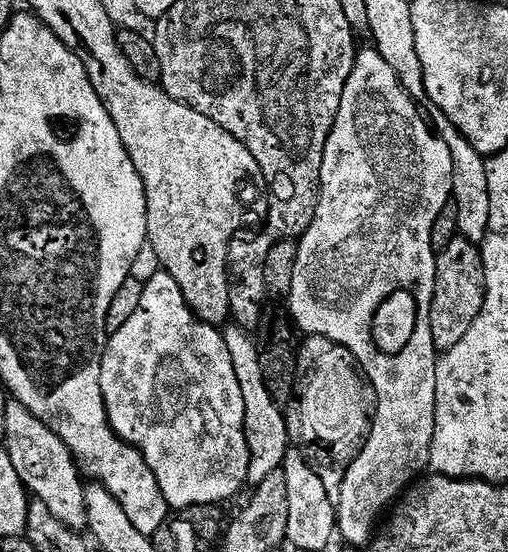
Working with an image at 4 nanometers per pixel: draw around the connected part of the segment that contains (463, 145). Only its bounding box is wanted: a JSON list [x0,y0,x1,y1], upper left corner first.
[422,103,490,246]

